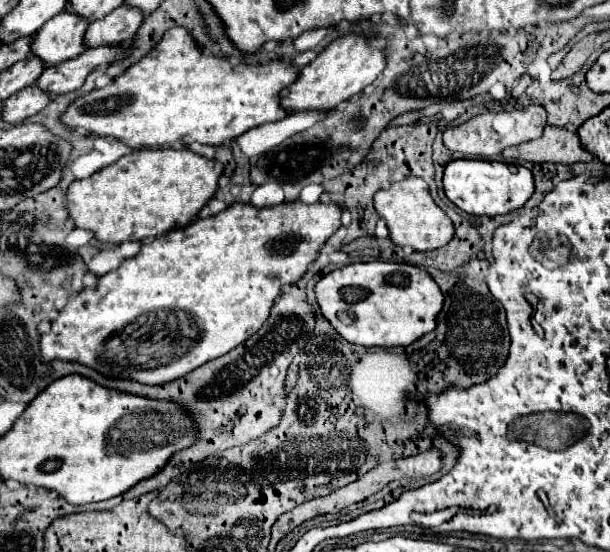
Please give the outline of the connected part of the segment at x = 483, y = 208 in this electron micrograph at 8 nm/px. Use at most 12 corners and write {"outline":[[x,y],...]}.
{"outline":[[451,160],[445,196],[463,212],[499,216],[533,194],[521,164]]}

